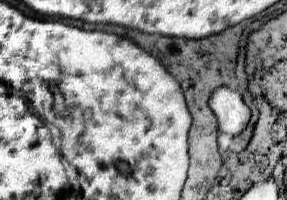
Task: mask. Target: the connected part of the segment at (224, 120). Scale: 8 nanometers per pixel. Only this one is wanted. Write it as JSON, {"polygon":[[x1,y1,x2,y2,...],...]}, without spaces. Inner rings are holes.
{"polygon":[[215,89,213,97,209,97,209,107,219,121,219,129,227,135,239,135,249,123,249,107,235,89]]}

